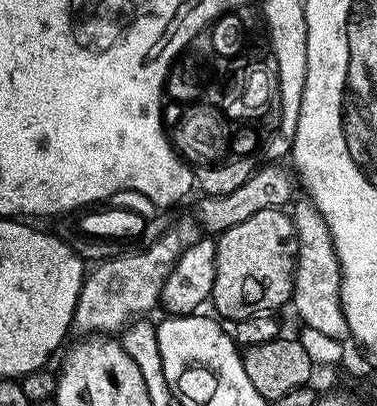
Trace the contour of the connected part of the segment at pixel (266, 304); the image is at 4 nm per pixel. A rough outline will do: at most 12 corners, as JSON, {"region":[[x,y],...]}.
{"region":[[292,214],[220,232],[211,307],[222,320],[292,300]]}

